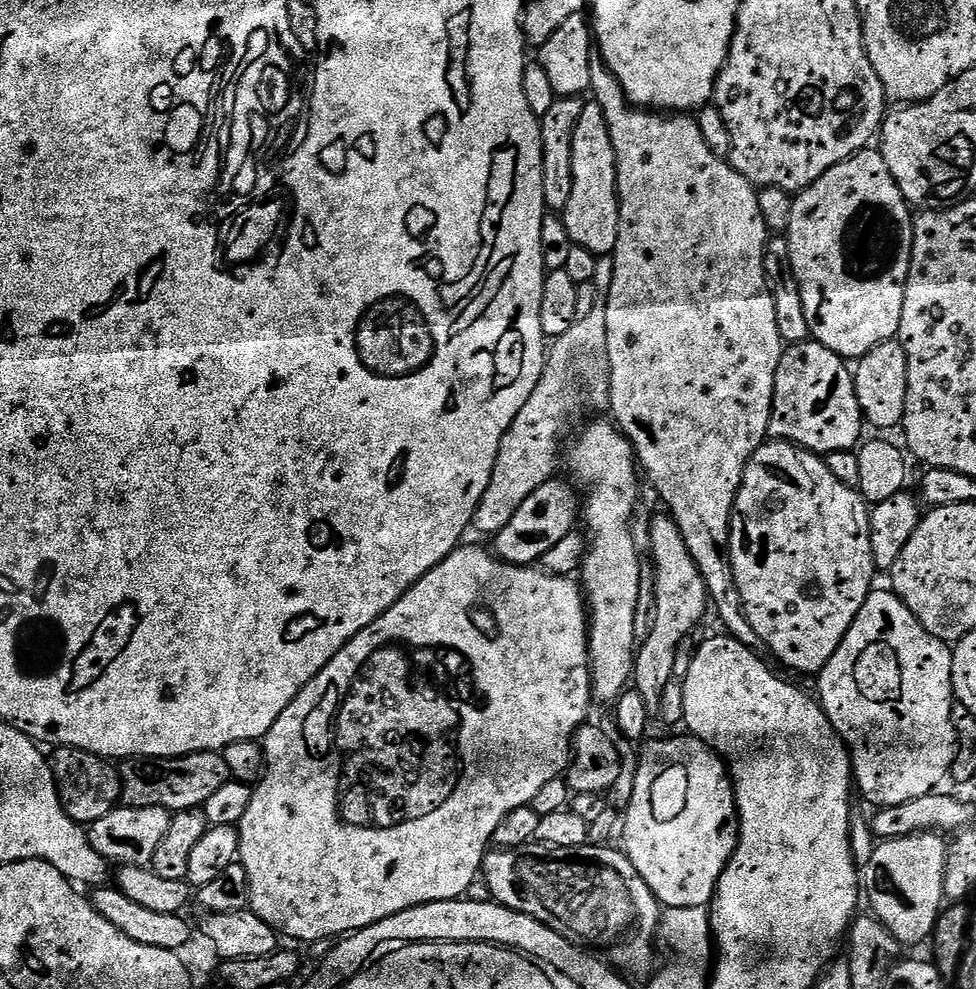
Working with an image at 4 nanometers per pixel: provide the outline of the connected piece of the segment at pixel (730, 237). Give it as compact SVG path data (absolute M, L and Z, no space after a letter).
M596 58L596 59L593 59L593 61L592 61L592 65L591 65L591 66L590 66L590 82L591 82L591 83L592 83L592 86L591 86L591 89L590 89L590 96L591 96L591 99L592 99L592 100L593 100L593 101L594 101L594 102L595 102L595 104L597 104L597 105L598 105L598 106L602 106L602 114L606 114L606 122L607 122L607 123L608 123L608 125L609 125L609 126L610 126L610 142L611 142L611 143L612 143L612 145L613 145L613 146L614 146L614 154L615 154L615 155L616 155L616 193L617 193L617 194L618 194L618 198L619 198L619 199L620 199L620 225L619 225L619 226L618 226L618 242L617 242L617 243L616 243L616 251L615 251L615 252L613 252L613 253L612 253L612 257L613 257L613 258L614 258L614 278L613 278L613 279L612 279L612 280L611 280L611 282L609 282L609 283L608 283L608 286L607 286L607 289L606 289L606 295L608 295L608 300L607 300L607 299L605 299L605 300L604 300L604 301L603 301L603 306L604 306L604 309L605 309L605 310L606 310L606 346L607 346L607 347L608 347L608 361L609 361L609 362L610 362L610 370L609 370L609 371L608 371L608 381L609 381L609 382L610 382L610 390L609 390L609 391L608 391L608 403L609 403L609 405L610 405L610 413L611 413L611 412L612 412L612 416L613 416L613 417L612 417L612 416L611 416L611 419L612 419L612 420L613 420L613 421L614 421L614 423L615 423L615 425L616 425L616 427L617 427L617 428L619 428L619 429L620 429L620 431L621 431L621 432L623 432L623 433L624 433L624 437L626 437L626 439L627 439L627 440L628 440L628 441L629 441L629 442L631 442L631 443L632 443L632 448L633 448L633 450L634 450L634 451L636 451L636 460L637 460L637 461L638 461L638 464L639 464L639 467L640 467L640 468L641 468L641 469L642 469L642 472L643 472L643 475L644 475L644 476L645 476L645 477L646 477L646 480L647 480L647 476L646 476L646 475L648 475L648 480L649 480L649 482L650 482L650 483L652 483L652 488L653 488L653 490L654 490L654 491L656 491L656 492L657 492L657 494L658 494L658 495L660 495L660 500L661 500L661 502L662 502L662 503L664 503L664 504L665 504L665 506L666 506L666 507L668 507L668 508L665 508L665 509L666 509L666 512L667 512L667 515L669 515L669 516L671 516L671 518L672 518L672 521L673 521L673 522L674 522L674 523L676 523L676 525L677 525L677 526L678 526L678 530L679 530L679 531L680 531L680 533L681 533L681 534L682 534L682 538L683 538L683 539L684 539L684 541L685 541L685 542L686 542L686 550L690 550L690 558L694 558L694 566L698 566L698 574L702 574L702 582L706 582L706 590L707 590L707 591L708 591L708 599L709 599L709 601L710 601L710 604L711 604L711 607L712 607L712 608L713 608L713 609L714 609L714 612L715 612L715 608L716 608L716 616L717 616L717 618L718 618L718 619L720 619L720 624L721 624L721 626L722 626L722 627L724 627L724 628L721 628L721 629L723 629L723 631L724 631L724 632L725 632L725 633L727 633L727 635L729 635L729 636L732 636L732 637L733 637L733 638L735 638L735 640L737 640L737 641L738 641L738 642L742 642L742 646L746 646L746 650L750 650L750 651L751 651L751 652L753 652L753 653L754 653L754 655L755 655L755 656L756 656L756 657L758 657L758 658L759 658L759 660L761 660L761 661L762 661L762 663L763 663L763 664L765 664L765 666L767 666L767 667L768 667L768 669L769 669L769 670L770 670L770 671L772 671L772 673L773 673L773 674L775 674L775 676L777 676L777 677L778 677L778 678L782 678L782 679L783 679L783 680L787 680L787 681L791 681L791 680L792 680L792 679L793 679L793 676L794 676L794 673L793 673L793 671L792 671L792 669L790 669L790 668L787 668L787 666L786 666L786 665L784 665L784 664L783 664L783 663L782 663L782 662L781 662L781 661L780 661L780 659L778 659L778 657L777 657L777 656L776 656L776 655L774 655L774 654L773 654L773 653L772 653L772 651L771 651L771 650L770 650L770 646L766 646L766 642L762 642L762 638L758 638L758 634L757 634L757 633L756 633L756 631L755 631L755 630L754 630L754 626L750 626L750 622L749 622L749 621L748 621L748 619L747 619L747 618L746 618L746 614L745 614L745 613L744 613L744 607L743 607L743 606L742 606L742 596L741 596L741 595L740 595L740 594L738 594L738 582L734 582L734 570L733 570L733 569L732 569L732 567L731 567L731 566L730 566L730 554L729 554L729 553L728 553L728 543L729 543L729 542L730 542L730 522L731 522L731 521L732 521L732 511L733 511L733 510L734 510L734 502L735 502L735 501L736 501L736 495L737 495L737 494L738 494L738 490L739 490L739 489L740 489L740 483L741 483L741 482L742 482L742 474L743 474L743 473L744 473L744 471L745 471L745 470L746 470L746 466L747 466L747 465L748 465L748 463L749 463L749 462L750 462L750 458L751 458L751 457L752 457L752 455L753 455L753 454L754 454L754 450L758 450L758 449L759 449L759 448L760 448L760 447L762 447L762 445L763 445L763 444L765 444L765 443L766 443L766 441L767 441L767 440L768 440L768 439L769 439L769 434L768 434L768 427L769 427L769 426L770 426L770 414L771 414L771 413L772 413L772 399L773 399L773 398L774 398L774 374L778 374L778 362L779 362L779 361L780 361L780 359L781 359L781 358L782 358L782 354L783 354L783 353L784 353L784 349L785 349L785 347L786 347L786 345L785 345L785 342L784 342L784 339L782 339L782 338L781 338L781 337L780 337L780 335L779 335L779 334L778 334L778 322L774 322L774 298L773 298L773 297L772 297L772 291L771 291L771 290L770 290L770 286L769 286L769 285L768 285L768 279L767 279L767 278L766 278L766 274L765 274L765 273L764 273L764 248L765 248L765 246L767 246L767 244L768 244L768 238L769 238L769 235L770 235L770 233L769 233L769 230L768 230L768 227L767 227L767 226L766 226L766 222L765 222L765 221L764 221L764 219L763 219L763 218L762 218L762 210L758 210L758 198L757 198L757 197L756 197L756 193L757 193L757 189L756 189L756 188L755 188L755 187L754 187L754 186L753 186L753 184L752 184L752 183L751 183L751 182L750 182L750 181L749 181L749 180L747 180L747 178L746 178L746 177L745 177L745 176L743 176L743 175L742 175L742 174L738 174L738 173L737 173L737 172L735 172L735 170L734 170L734 169L733 169L733 168L732 168L732 165L731 165L731 164L729 164L729 163L728 163L728 161L727 161L727 159L725 159L725 157L723 157L723 156L716 156L716 155L715 155L715 154L714 154L714 150L710 150L710 146L706 146L706 138L702 138L702 130L701 130L701 129L700 129L700 125L699 125L699 123L697 123L697 121L696 121L696 120L695 120L695 119L693 119L693 117L692 117L692 116L691 116L691 115L688 115L688 114L661 114L661 113L660 113L660 112L659 112L659 111L656 111L656 110L637 110L637 109L636 109L636 108L635 108L635 107L633 107L633 105L631 105L631 104L629 104L629 103L628 103L628 99L627 99L627 98L626 98L626 94L625 94L625 93L624 93L624 91L623 91L623 90L622 90L622 86L621 86L621 85L620 85L620 83L619 83L619 82L618 82L618 78L616 78L616 77L615 77L615 76L614 76L614 74L613 74L613 73L612 73L612 71L610 71L610 70L609 70L609 68L608 68L608 67L607 67L607 65L605 65L605 64L604 64L604 61L603 61L603 60L602 60L602 59L600 59L600 58Z

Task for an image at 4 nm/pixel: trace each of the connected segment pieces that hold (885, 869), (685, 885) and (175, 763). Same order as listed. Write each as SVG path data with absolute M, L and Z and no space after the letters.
M915 832L913 836L902 836L899 840L884 840L877 843L868 853L862 864L862 892L871 915L886 926L886 930L895 938L897 945L920 944L931 937L936 919L940 917L945 903L944 871L948 844L943 835L936 832Z
M691 734L684 736L672 736L669 740L652 740L640 752L640 761L636 764L636 777L632 780L632 797L628 800L628 809L622 812L622 832L624 828L624 844L622 851L627 856L634 870L650 886L650 890L656 895L664 908L708 908L712 898L716 894L716 887L721 874L726 870L730 858L734 854L737 844L740 842L740 822L737 819L736 792L730 775L729 765L724 757L718 755L709 744L703 740L697 740Z
M192 752L189 756L153 756L151 758L128 758L119 765L120 787L122 789L122 800L129 808L149 808L150 806L158 806L159 808L166 808L169 812L175 814L177 812L185 812L191 808L203 808L205 802L217 792L222 790L224 784L229 783L230 777L228 774L228 767L224 761L223 755L220 752Z

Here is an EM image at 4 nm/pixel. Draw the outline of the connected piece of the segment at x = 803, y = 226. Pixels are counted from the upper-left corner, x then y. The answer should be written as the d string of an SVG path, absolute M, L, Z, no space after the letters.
M872 146L864 148L861 152L856 152L850 158L838 162L838 166L826 170L826 174L822 174L822 178L818 178L818 182L805 188L793 199L790 226L786 235L790 246L790 262L794 270L794 278L802 290L802 310L806 310L806 322L811 339L826 346L826 350L834 350L834 354L844 357L845 361L855 362L870 350L874 350L874 346L899 337L900 323L902 322L902 302L906 294L906 282L912 261L913 223L913 209L904 199L902 190L898 190L898 182L894 182L894 174L890 174L890 166L886 166L884 156Z

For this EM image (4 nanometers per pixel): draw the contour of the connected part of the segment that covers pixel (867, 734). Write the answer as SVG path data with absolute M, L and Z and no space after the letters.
M873 590L862 610L858 610L850 630L846 630L838 650L834 650L830 662L818 673L818 680L818 703L848 745L859 795L861 792L875 806L889 808L933 795L939 789L936 787L949 779L958 751L952 725L952 648L924 629L895 592Z

